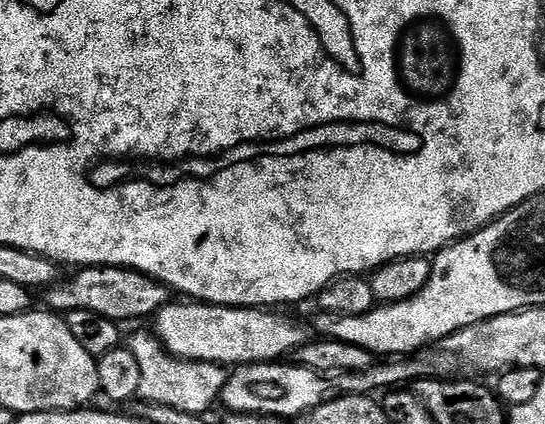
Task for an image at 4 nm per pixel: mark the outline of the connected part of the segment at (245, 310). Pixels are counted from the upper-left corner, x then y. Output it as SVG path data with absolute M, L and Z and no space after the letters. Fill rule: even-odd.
M171 301L166 304L166 306L159 309L158 314L153 316L152 326L153 334L157 337L160 342L166 346L166 352L169 355L175 355L177 359L191 359L196 363L217 363L227 369L237 368L239 365L245 365L248 363L273 363L275 361L281 360L289 351L297 352L299 348L307 342L306 331L302 327L297 327L290 319L285 319L282 315L274 315L273 310L270 309L259 309L257 307L216 307L209 303L199 303L197 301L182 301L186 303L177 303L177 301Z

